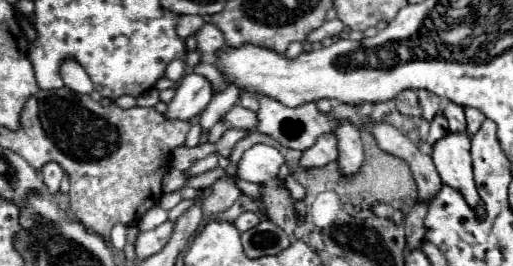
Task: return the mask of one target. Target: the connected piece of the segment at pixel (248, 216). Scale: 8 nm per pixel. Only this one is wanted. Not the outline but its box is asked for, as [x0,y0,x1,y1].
[235,212,263,232]

